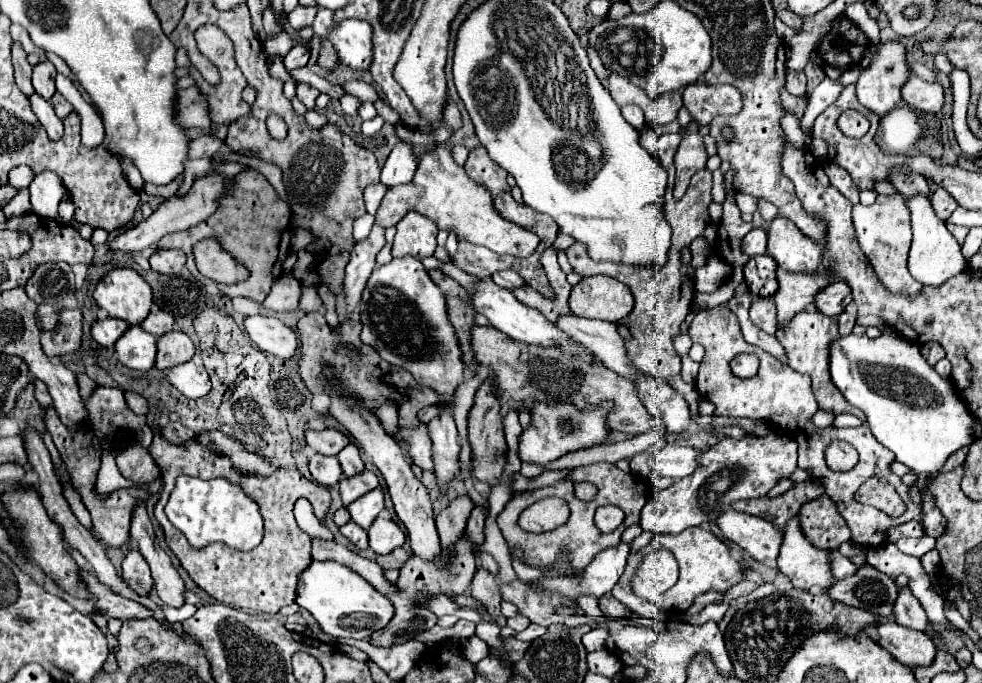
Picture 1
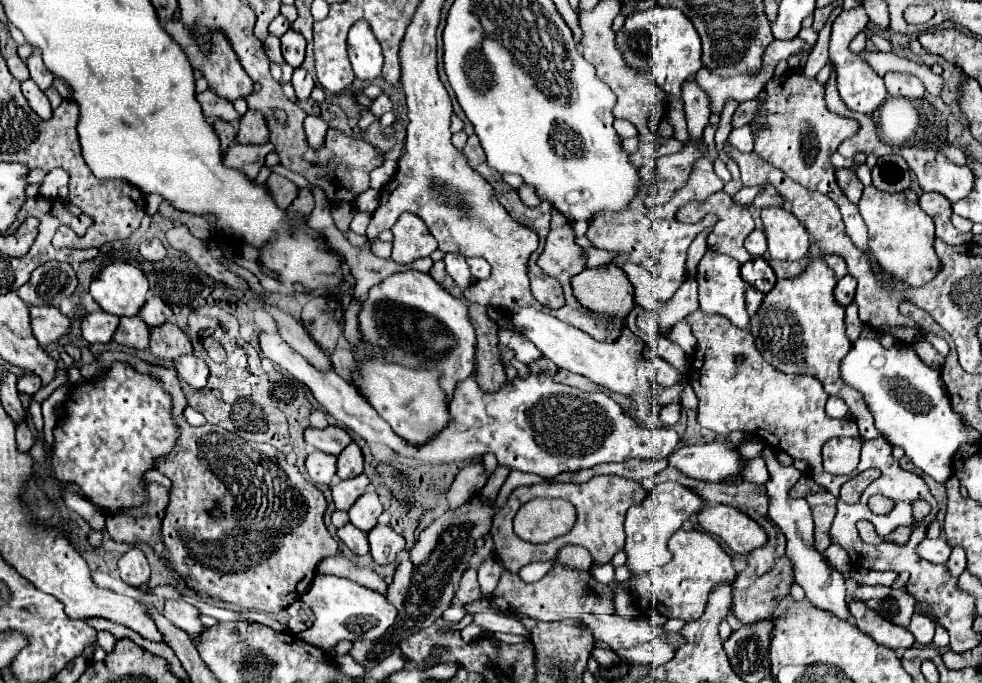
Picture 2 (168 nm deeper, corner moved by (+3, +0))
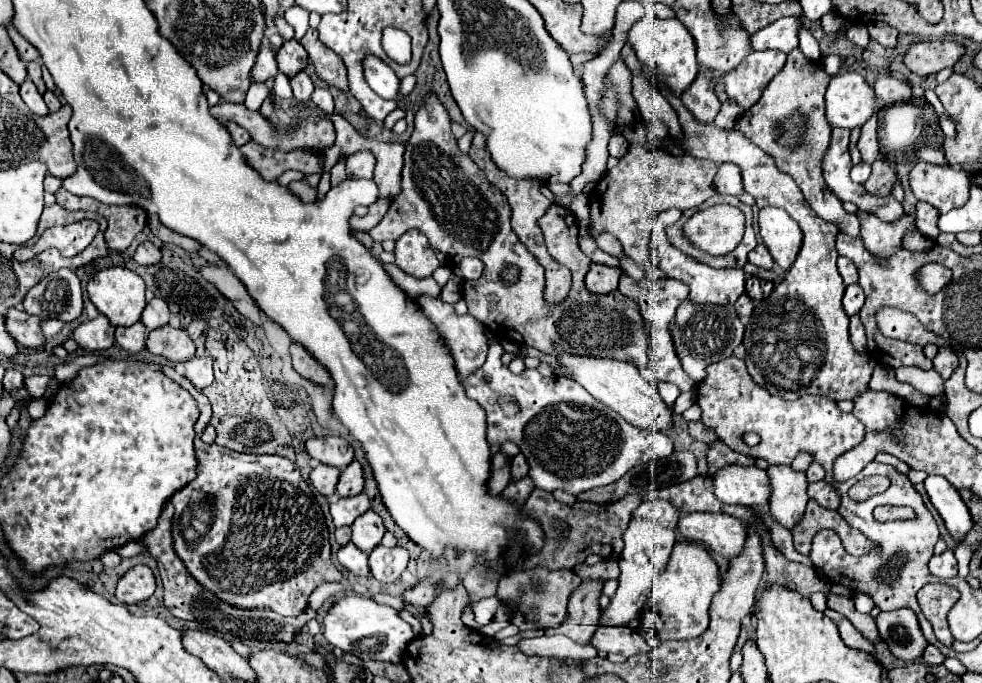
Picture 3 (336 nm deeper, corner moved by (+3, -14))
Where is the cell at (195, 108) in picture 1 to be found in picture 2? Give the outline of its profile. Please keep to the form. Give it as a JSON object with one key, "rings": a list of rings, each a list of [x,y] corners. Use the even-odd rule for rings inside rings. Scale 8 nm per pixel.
{"rings":[[[211,90],[197,94],[197,102],[201,104],[205,118],[209,118],[209,120],[215,120],[215,118],[225,120],[225,122],[237,122],[239,120],[239,114],[235,112],[233,104],[229,100],[223,100],[221,96],[217,96]]]}

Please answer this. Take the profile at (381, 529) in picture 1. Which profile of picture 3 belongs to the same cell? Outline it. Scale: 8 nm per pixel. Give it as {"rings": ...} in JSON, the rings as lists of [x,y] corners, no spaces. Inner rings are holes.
{"rings":[[[377,546],[371,554],[369,554],[369,568],[371,574],[379,580],[379,582],[395,582],[399,580],[401,572],[407,568],[409,562],[409,552],[405,548],[385,548],[385,546]]]}

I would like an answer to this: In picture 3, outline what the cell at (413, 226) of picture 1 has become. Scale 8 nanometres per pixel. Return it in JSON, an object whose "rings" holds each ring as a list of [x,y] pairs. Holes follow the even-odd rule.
{"rings":[[[419,230],[405,232],[397,240],[395,264],[403,272],[407,272],[407,274],[411,274],[415,278],[427,278],[441,266],[435,252],[431,250],[427,238]]]}

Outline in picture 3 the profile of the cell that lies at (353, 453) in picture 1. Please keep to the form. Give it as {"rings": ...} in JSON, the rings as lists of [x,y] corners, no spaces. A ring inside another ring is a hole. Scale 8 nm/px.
{"rings":[[[353,460],[345,470],[341,470],[337,482],[337,496],[355,496],[363,490],[363,470],[357,460]]]}

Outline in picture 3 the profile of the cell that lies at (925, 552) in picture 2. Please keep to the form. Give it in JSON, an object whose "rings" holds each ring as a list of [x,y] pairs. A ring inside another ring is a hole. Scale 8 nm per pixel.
{"rings":[[[945,550],[941,556],[933,556],[929,560],[929,570],[939,580],[947,580],[957,576],[957,560],[953,556],[953,550]]]}

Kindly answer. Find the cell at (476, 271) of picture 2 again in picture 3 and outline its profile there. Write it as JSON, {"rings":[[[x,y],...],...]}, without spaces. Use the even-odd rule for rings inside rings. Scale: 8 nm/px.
{"rings":[[[463,258],[461,264],[457,264],[455,268],[457,276],[461,276],[463,280],[479,280],[483,274],[483,262],[479,258]]]}

